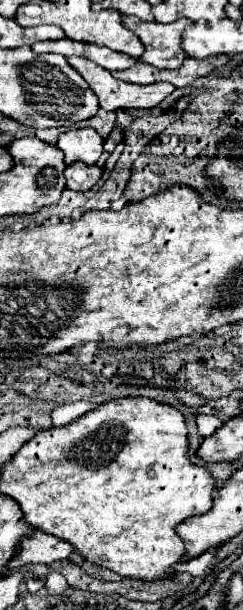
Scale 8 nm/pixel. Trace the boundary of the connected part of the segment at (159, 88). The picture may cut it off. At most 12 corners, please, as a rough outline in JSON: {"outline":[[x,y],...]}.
{"outline":[[84,57],[68,63],[104,111],[152,109],[174,91],[166,81],[124,83]]}

